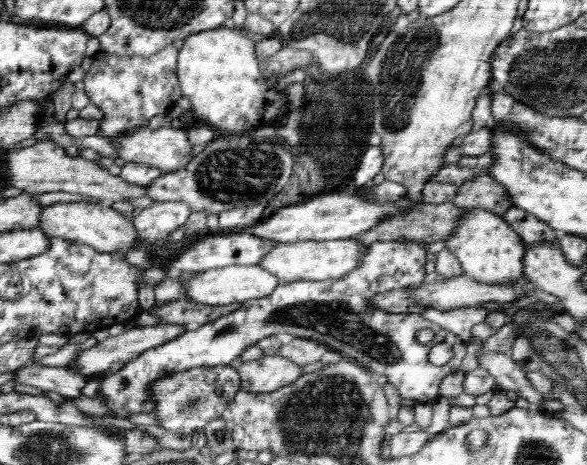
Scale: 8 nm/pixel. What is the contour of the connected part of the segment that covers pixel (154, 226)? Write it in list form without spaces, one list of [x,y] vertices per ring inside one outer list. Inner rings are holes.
[[[154,202],[144,209],[133,223],[137,232],[137,247],[126,254],[127,261],[141,271],[148,269],[146,249],[158,239],[170,236],[179,227],[186,224],[190,217],[191,209],[181,202]]]

